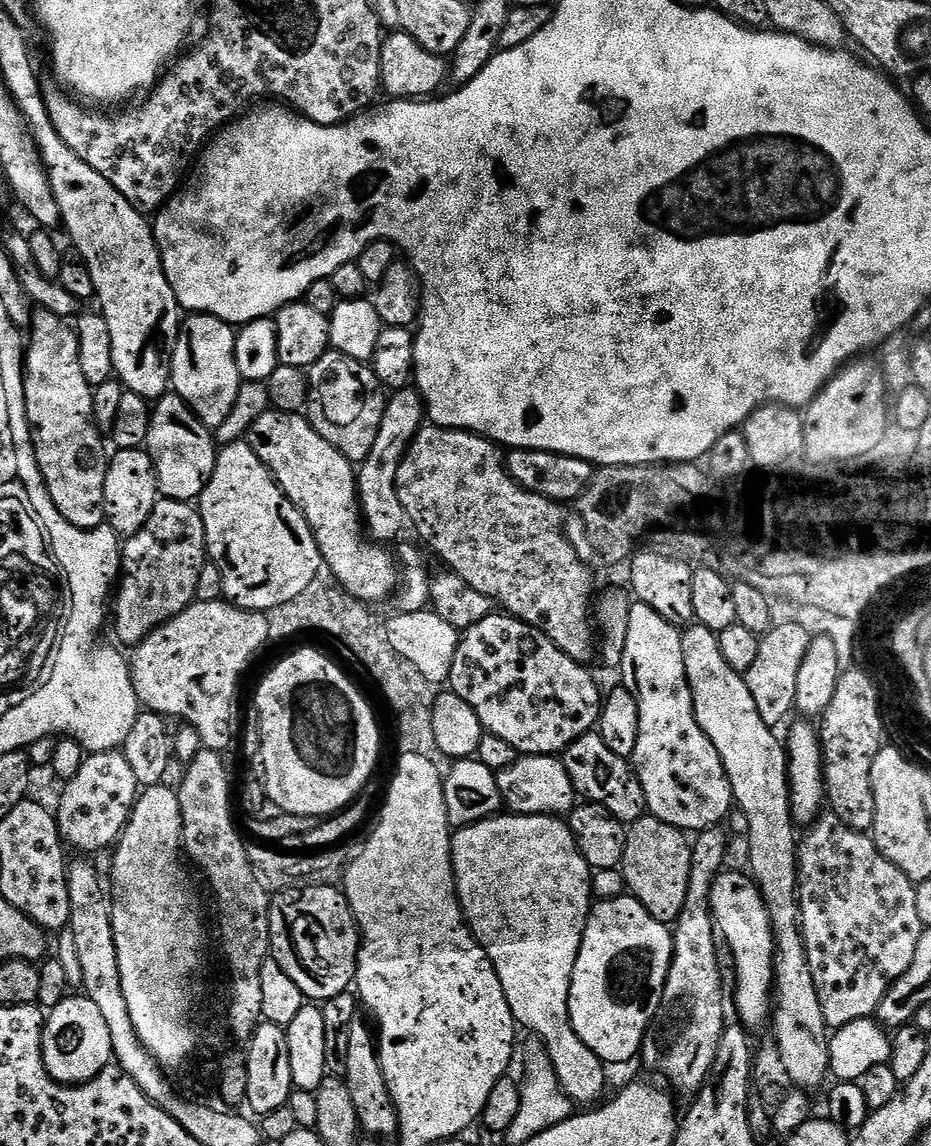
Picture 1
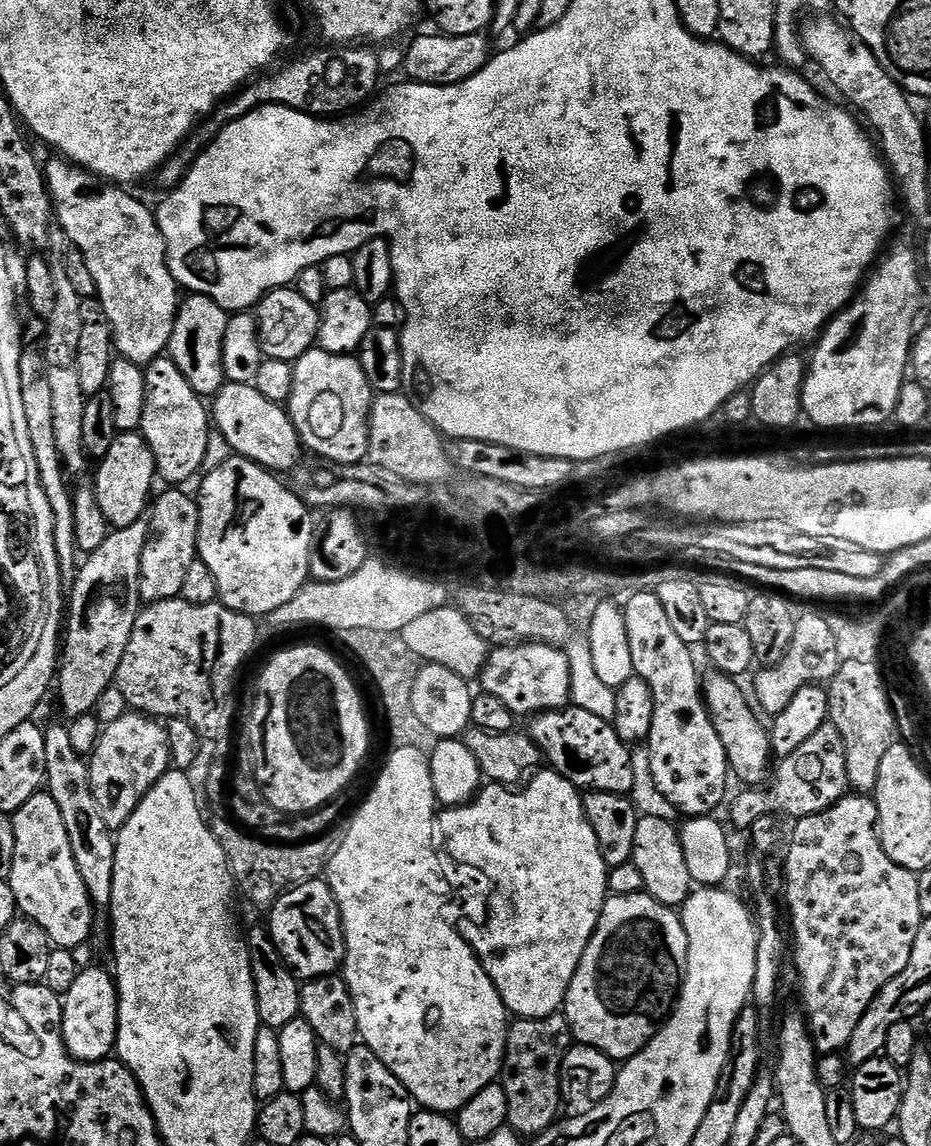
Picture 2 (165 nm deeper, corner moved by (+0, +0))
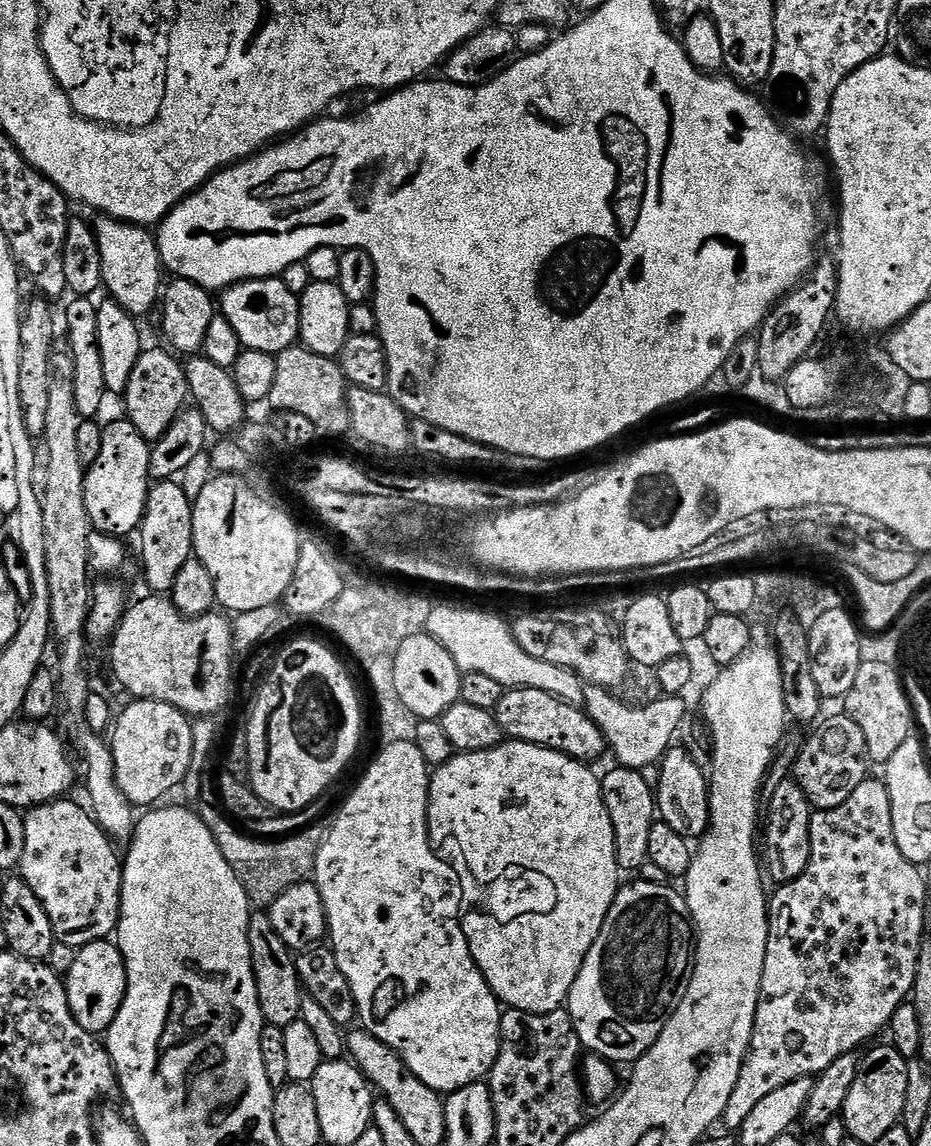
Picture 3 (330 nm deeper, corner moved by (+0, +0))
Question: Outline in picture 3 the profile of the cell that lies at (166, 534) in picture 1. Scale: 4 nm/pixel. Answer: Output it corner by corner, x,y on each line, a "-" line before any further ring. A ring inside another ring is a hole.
175,479
157,480
149,487
144,523
138,529
140,556
144,559
144,580
156,594
171,593
174,578
194,556
193,497
184,492
183,483

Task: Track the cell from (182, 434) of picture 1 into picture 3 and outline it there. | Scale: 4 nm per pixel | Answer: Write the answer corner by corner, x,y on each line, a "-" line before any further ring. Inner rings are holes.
152,348
149,352
148,349
141,351
138,362
134,366
134,374
130,374
128,389
122,393
122,400
128,407
126,419
149,442
160,440
162,434
170,430
174,418
178,418
178,414
185,411
190,400
188,379
184,373
185,365
179,364
175,360
177,357
171,351
168,352
163,352
160,348

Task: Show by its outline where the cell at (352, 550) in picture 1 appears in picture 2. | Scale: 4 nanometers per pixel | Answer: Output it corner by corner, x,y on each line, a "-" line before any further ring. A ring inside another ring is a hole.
225,383
211,401
210,420
215,431
220,432
222,438
226,438
237,456
245,456
276,474
291,473
301,463
300,435
297,434
292,419
281,405
270,402
270,398
262,398
255,384

